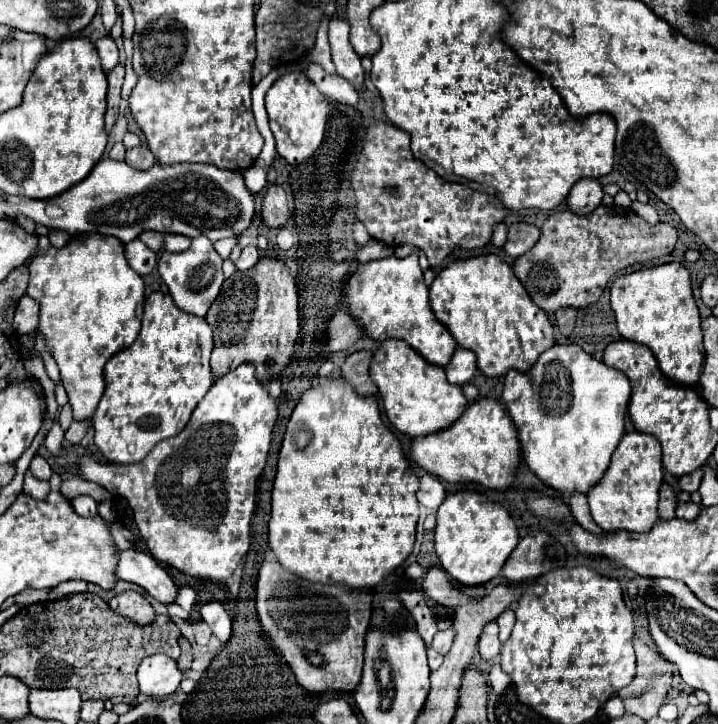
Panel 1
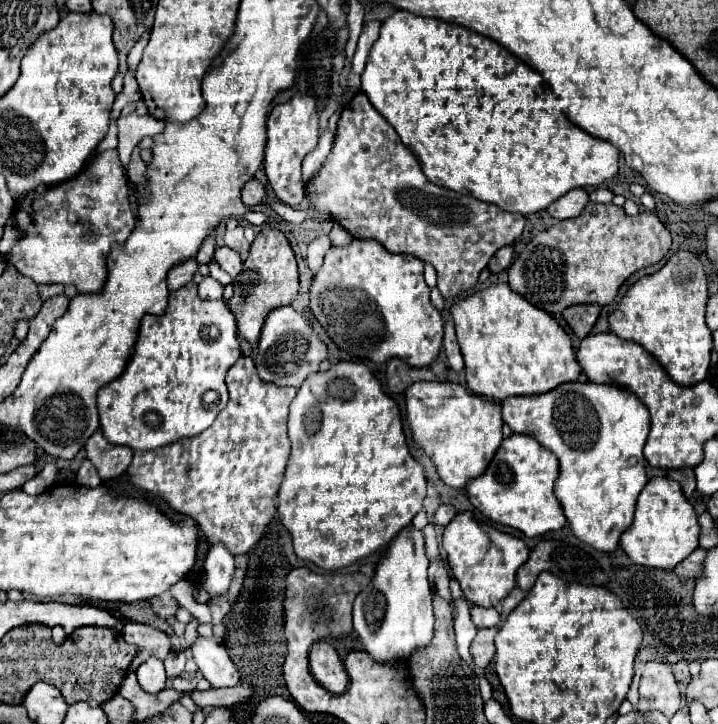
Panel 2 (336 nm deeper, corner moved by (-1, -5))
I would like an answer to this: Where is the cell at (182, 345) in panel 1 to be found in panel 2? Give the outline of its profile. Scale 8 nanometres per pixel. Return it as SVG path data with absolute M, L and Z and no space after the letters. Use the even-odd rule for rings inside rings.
M189 282L179 290L171 292L169 308L163 316L143 318L139 328L139 340L125 372L97 392L99 420L105 438L111 444L129 446L133 450L153 450L171 444L179 438L201 434L205 428L213 424L213 420L229 400L225 374L237 362L239 356L241 356L241 344L237 338L235 316L229 312L223 300L215 300L215 302L201 300L195 282ZM127 428L137 428L141 436L133 440L127 434Z

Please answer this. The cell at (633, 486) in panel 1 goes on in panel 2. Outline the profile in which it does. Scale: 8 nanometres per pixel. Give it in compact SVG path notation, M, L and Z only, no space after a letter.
M655 478L649 480L643 492L639 494L635 520L631 528L623 532L621 548L635 564L671 572L693 550L699 548L699 534L699 518L695 514L695 508L685 500L681 486L669 478Z

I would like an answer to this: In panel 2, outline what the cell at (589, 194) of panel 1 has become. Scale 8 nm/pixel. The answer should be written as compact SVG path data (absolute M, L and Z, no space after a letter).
M573 188L571 192L563 194L559 200L555 200L547 212L557 218L557 220L567 220L567 218L575 218L581 214L583 206L589 202L589 196L583 188Z

